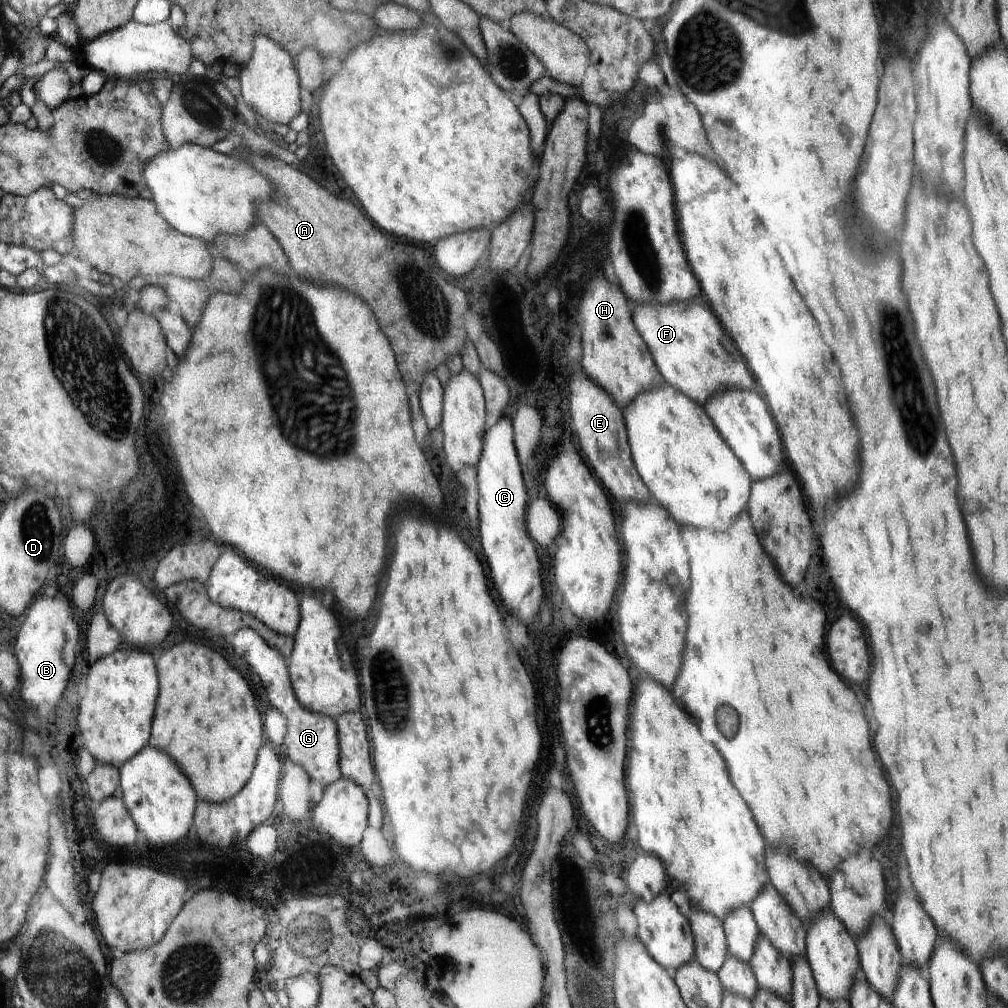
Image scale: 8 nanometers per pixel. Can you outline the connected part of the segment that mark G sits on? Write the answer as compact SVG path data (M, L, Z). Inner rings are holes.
M241 628L232 638L233 648L250 664L252 670L260 676L270 704L278 709L287 720L287 731L284 737L283 755L294 764L300 765L311 779L326 788L341 777L339 765L339 734L334 718L312 712L304 708L296 698L287 662L281 653L272 648L254 629Z

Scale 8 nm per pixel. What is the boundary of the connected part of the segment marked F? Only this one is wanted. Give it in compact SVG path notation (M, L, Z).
M676 301L668 306L660 305L660 308L636 306L634 324L649 348L664 382L699 405L704 406L724 386L746 390L754 388L754 378L748 372L742 354L736 350L730 336L722 330L710 308L698 306L693 301L682 304Z

